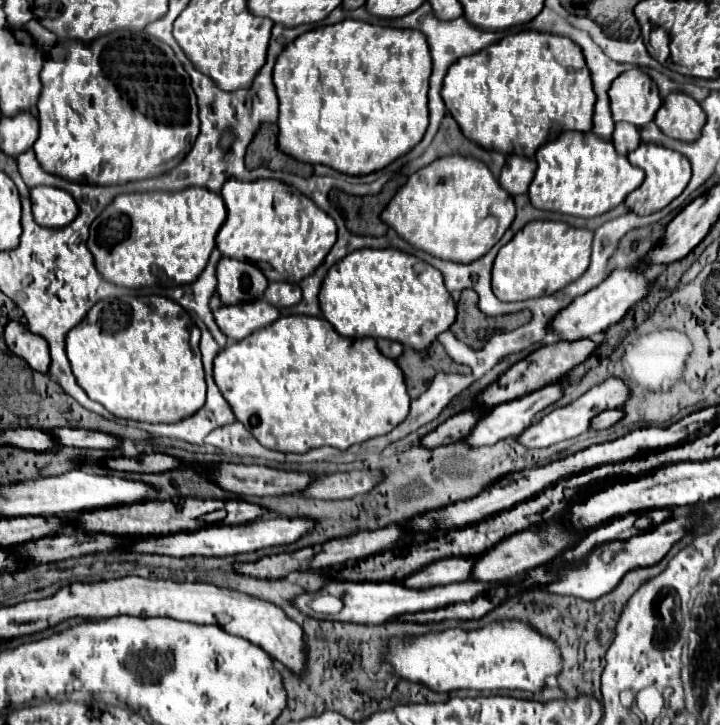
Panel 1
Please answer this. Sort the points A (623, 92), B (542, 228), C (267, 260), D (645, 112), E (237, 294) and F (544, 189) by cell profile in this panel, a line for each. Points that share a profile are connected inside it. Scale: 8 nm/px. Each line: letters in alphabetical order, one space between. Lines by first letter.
A D
B
C
E
F

